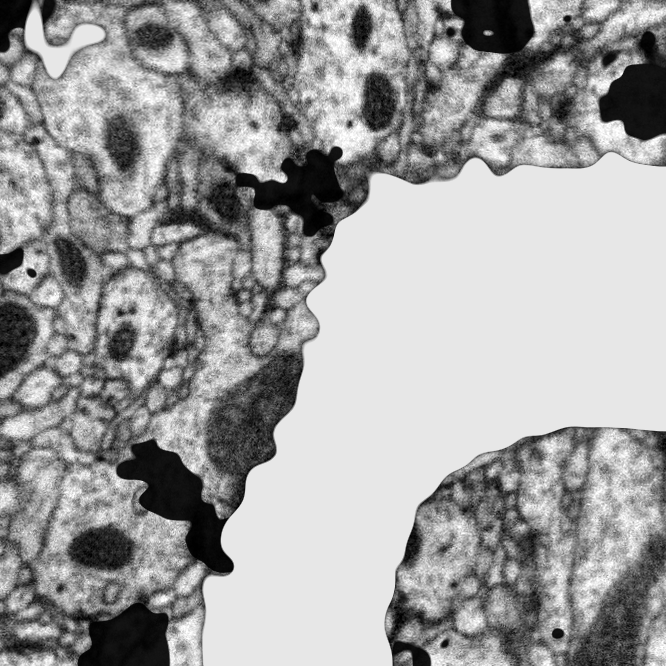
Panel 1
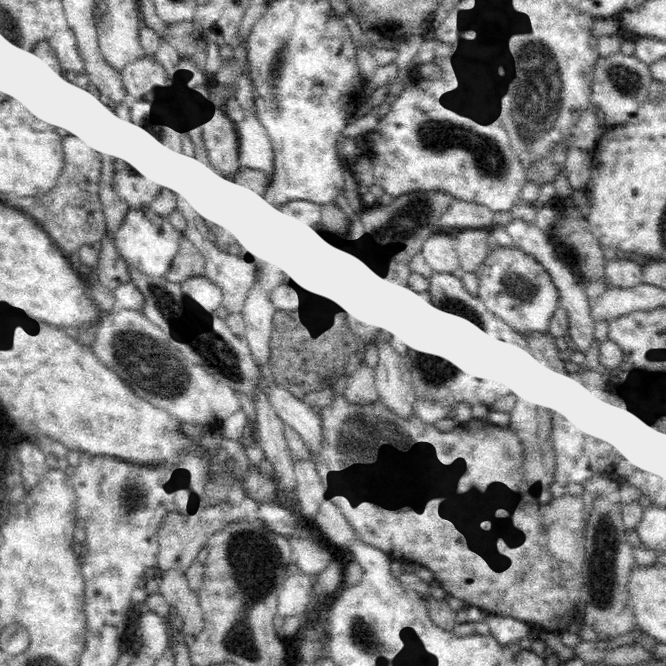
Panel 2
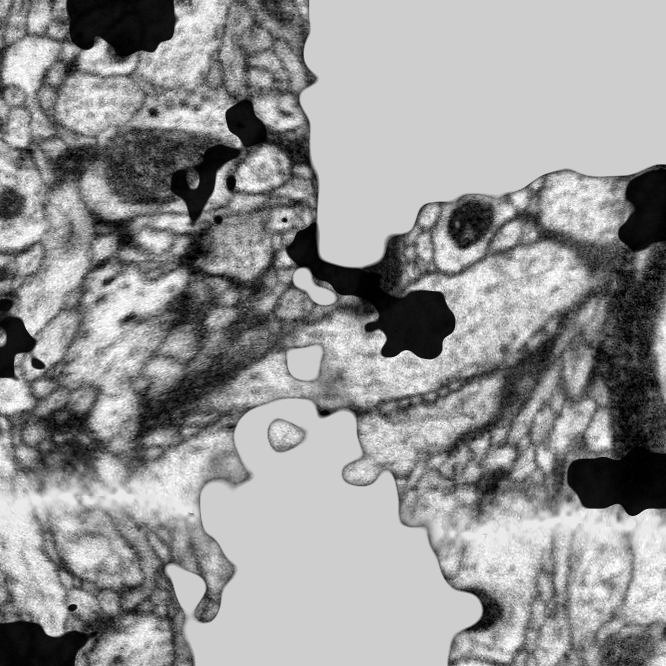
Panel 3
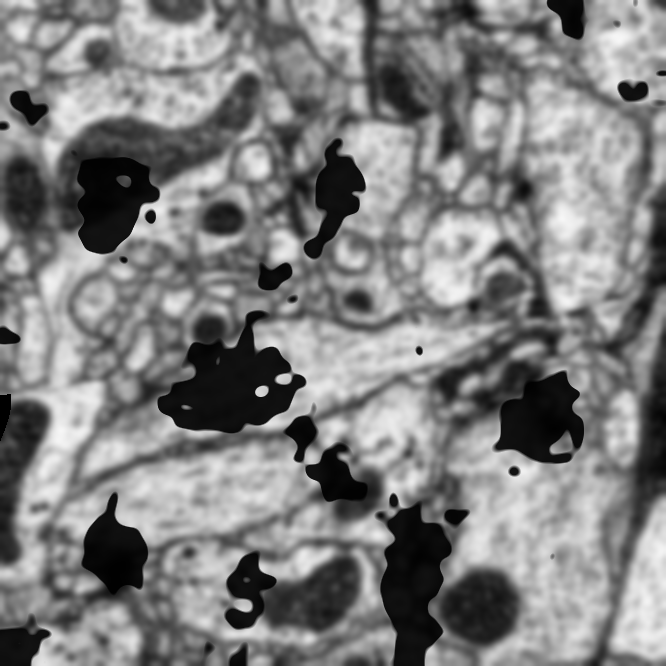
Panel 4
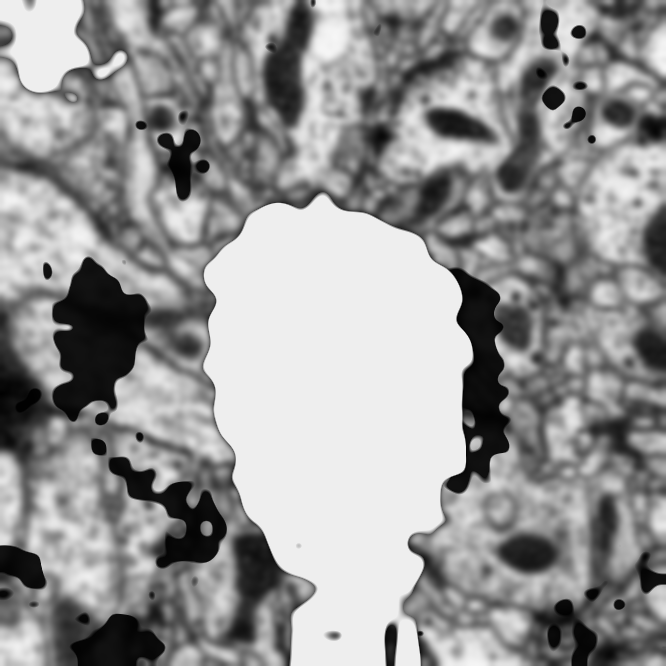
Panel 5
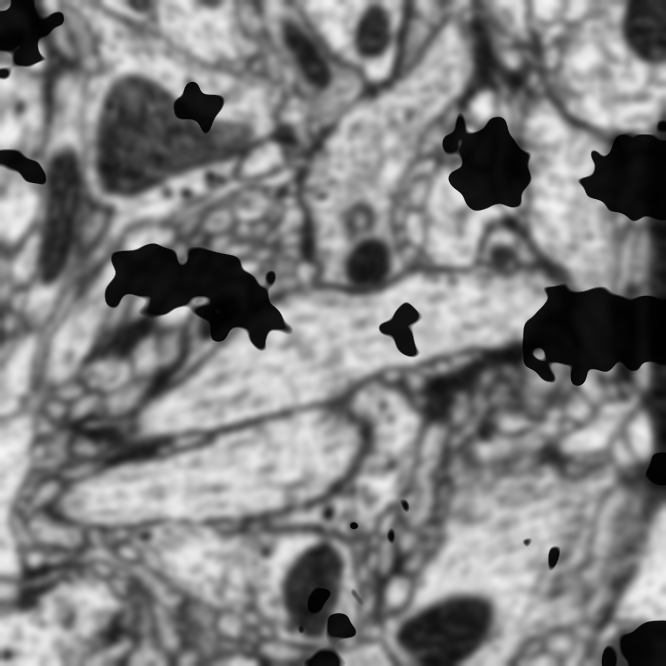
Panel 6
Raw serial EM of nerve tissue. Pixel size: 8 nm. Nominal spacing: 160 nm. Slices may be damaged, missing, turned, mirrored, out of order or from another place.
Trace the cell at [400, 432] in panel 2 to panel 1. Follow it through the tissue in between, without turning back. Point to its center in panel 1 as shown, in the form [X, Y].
[237, 408]

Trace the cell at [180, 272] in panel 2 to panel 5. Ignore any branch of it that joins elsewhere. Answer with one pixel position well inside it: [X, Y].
[223, 218]

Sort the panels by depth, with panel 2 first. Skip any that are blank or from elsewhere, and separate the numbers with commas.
2, 5, 1, 3, 6, 4

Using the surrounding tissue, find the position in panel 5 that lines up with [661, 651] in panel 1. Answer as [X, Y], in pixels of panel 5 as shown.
[35, 652]

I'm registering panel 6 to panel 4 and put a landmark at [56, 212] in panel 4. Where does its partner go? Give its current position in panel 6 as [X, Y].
[90, 174]

